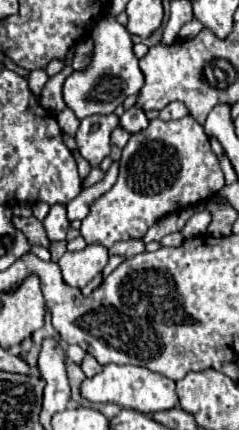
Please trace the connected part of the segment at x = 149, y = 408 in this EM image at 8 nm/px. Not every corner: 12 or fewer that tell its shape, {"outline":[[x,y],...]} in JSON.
{"outline":[[106,364],[82,398],[144,414],[178,404],[174,380],[142,366]]}

